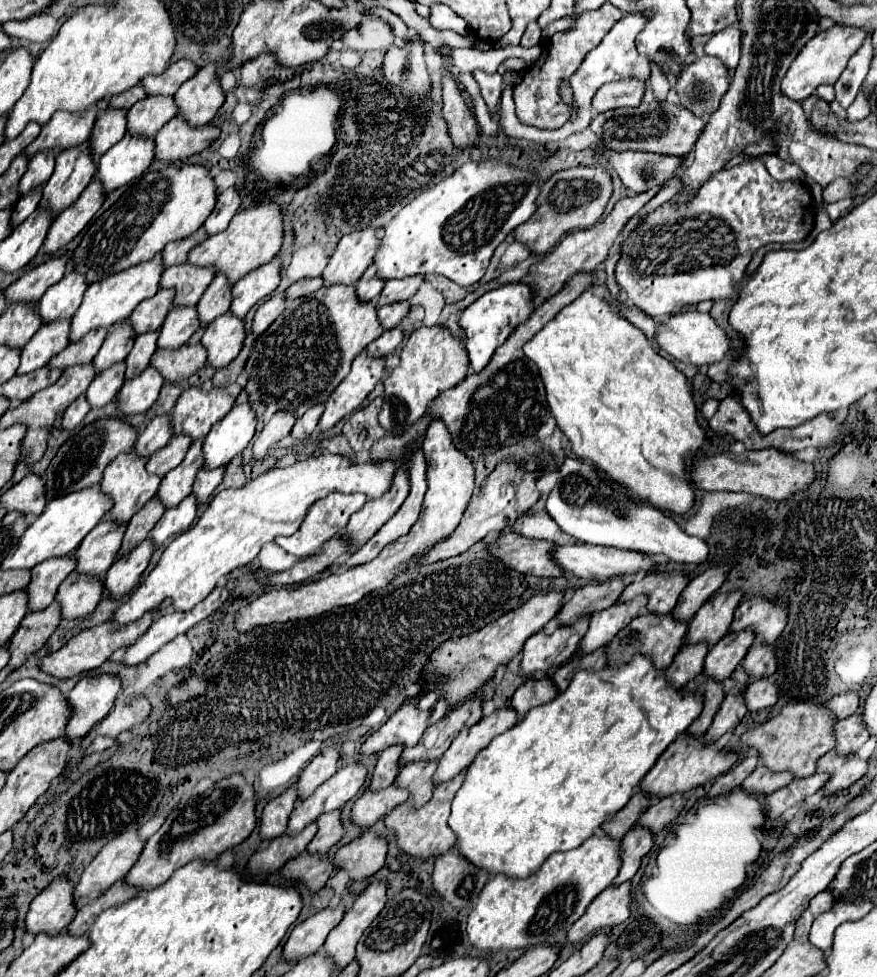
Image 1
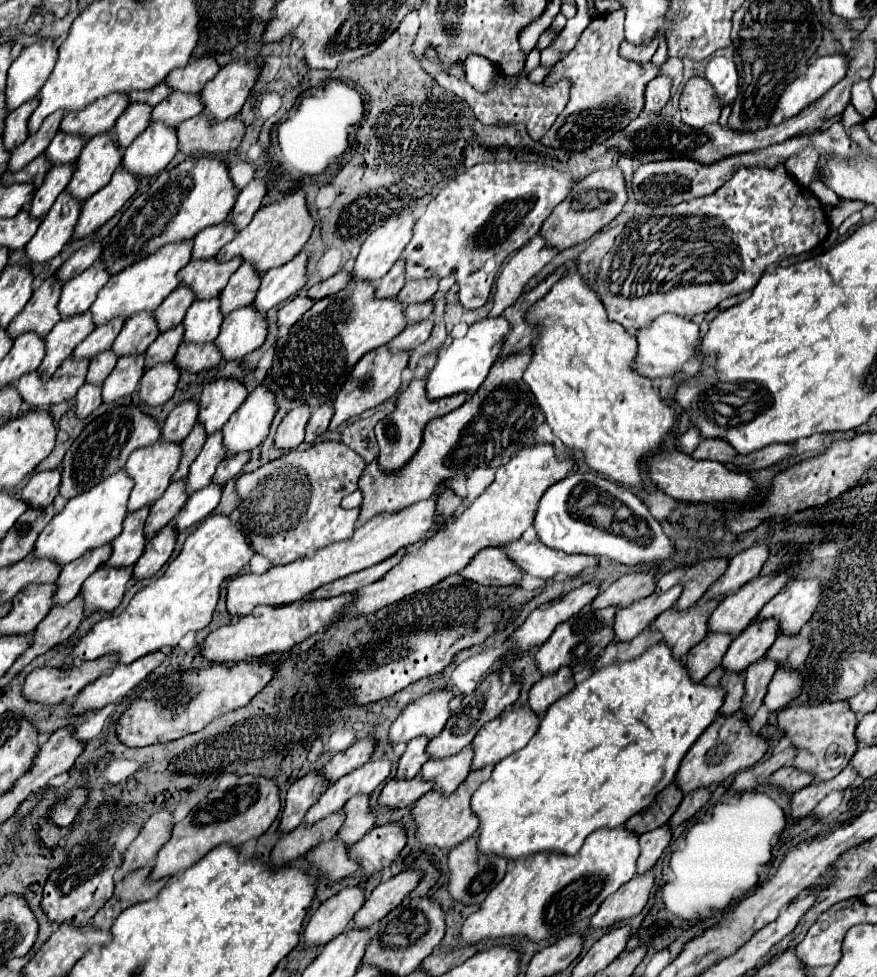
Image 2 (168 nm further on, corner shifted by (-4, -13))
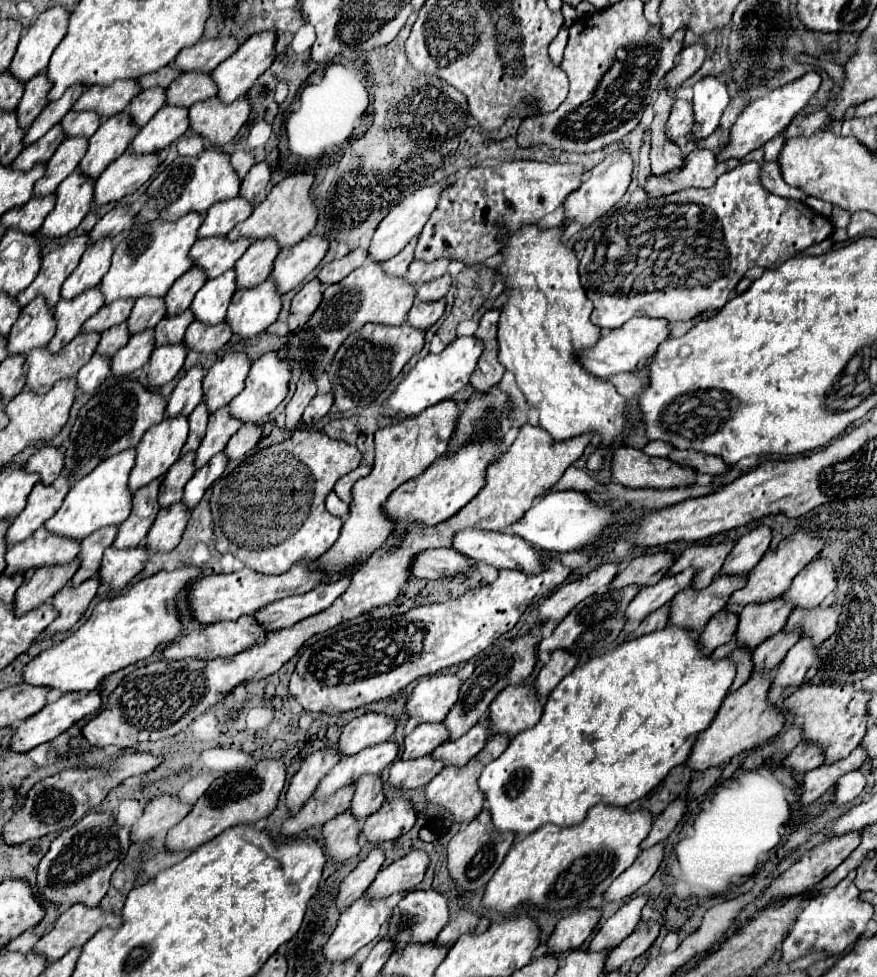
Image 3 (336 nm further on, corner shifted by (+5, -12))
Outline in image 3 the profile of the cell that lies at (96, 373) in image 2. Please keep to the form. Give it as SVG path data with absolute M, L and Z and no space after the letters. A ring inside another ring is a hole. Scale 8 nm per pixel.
M120 323L118 327L110 327L102 333L102 339L98 343L98 353L112 357L118 349L122 349L130 339L130 333L126 331L126 323Z

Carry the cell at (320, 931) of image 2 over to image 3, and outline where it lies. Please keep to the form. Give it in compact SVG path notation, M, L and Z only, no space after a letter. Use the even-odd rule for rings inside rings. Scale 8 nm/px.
M374 847L364 861L358 863L358 867L342 881L340 893L338 893L338 907L350 907L358 897L366 893L366 889L372 885L374 877L382 869L384 863L384 851L380 847Z

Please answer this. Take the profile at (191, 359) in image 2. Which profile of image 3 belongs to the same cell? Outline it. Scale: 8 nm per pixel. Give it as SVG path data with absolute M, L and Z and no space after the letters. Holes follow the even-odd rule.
M194 321L184 337L184 343L188 349L194 351L206 351L206 353L216 353L222 345L230 341L230 327L224 323L218 323L214 327L206 327L200 321Z

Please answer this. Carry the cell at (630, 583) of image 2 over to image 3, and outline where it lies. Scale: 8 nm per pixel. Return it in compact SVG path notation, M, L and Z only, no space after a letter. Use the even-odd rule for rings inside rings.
M658 551L654 555L640 555L632 559L624 571L616 575L610 589L622 589L632 583L638 583L642 587L656 585L674 565L674 557L668 551Z

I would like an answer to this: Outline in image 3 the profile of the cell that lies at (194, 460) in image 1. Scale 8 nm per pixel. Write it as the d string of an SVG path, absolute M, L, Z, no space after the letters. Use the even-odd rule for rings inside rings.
M226 407L214 411L210 415L210 423L208 423L208 431L206 437L202 439L198 451L196 451L196 469L204 467L216 453L220 453L228 439L240 429L238 419L230 419L230 411L226 411Z

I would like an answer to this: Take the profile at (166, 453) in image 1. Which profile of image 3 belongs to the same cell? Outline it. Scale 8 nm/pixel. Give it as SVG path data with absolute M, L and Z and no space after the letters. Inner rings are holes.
M202 401L194 411L192 415L188 417L190 419L190 433L188 433L188 441L182 449L182 455L188 453L188 451L196 451L198 449L198 443L202 441L202 435L206 433L206 423L208 423L208 417L210 417L210 411L206 407L206 401Z

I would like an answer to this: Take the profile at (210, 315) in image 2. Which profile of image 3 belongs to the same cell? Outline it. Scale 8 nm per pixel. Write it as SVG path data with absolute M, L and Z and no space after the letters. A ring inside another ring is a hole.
M230 269L216 279L208 279L208 283L196 293L190 309L196 319L206 325L218 325L226 317L226 307L236 291L236 271Z

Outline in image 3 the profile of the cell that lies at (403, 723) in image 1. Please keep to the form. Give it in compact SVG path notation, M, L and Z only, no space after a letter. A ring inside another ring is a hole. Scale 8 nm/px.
M438 673L434 679L420 679L406 703L410 719L416 719L416 723L444 721L450 707L458 701L460 687L462 679L456 673Z

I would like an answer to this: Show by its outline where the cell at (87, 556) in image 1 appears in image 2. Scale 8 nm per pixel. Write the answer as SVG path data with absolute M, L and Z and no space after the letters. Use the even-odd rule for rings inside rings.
M141 508L133 514L127 514L125 522L123 522L123 532L119 538L115 538L111 544L113 544L113 552L109 556L107 562L103 562L103 568L131 568L143 548L145 548L145 538L143 538L143 524L145 524L145 518L149 514L149 508Z

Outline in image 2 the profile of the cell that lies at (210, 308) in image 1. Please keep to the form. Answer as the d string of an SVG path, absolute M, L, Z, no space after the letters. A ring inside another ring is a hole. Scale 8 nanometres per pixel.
M243 262L237 272L229 278L229 284L225 286L225 290L221 292L221 314L229 314L235 308L243 308L249 306L255 300L255 292L259 288L261 276L255 274L255 270Z

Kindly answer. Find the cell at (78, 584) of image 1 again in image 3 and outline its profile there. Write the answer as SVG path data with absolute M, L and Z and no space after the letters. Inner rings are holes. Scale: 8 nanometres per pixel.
M144 545L132 549L114 549L108 547L100 567L100 581L112 591L118 591L130 583L130 579L140 573L146 565L148 549Z

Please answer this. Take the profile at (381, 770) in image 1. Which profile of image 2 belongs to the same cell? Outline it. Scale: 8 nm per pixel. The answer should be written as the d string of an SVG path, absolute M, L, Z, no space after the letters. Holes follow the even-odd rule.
M415 738L407 744L407 750L403 752L401 760L399 760L399 766L397 766L397 774L395 778L403 778L403 780L411 780L419 774L421 766L425 764L427 760L427 754L425 754L425 746L427 746L427 738Z

